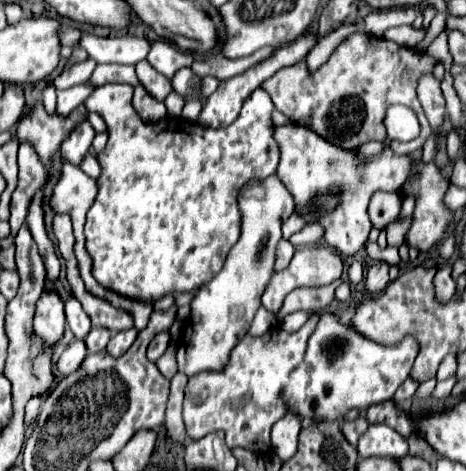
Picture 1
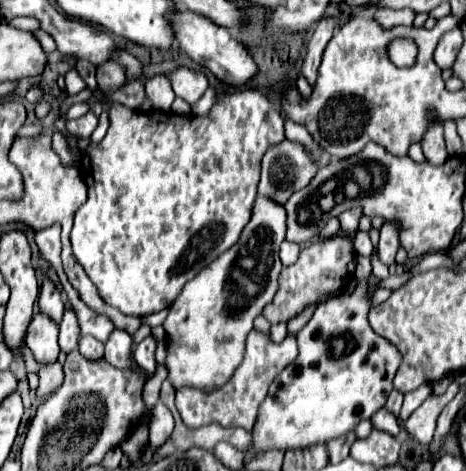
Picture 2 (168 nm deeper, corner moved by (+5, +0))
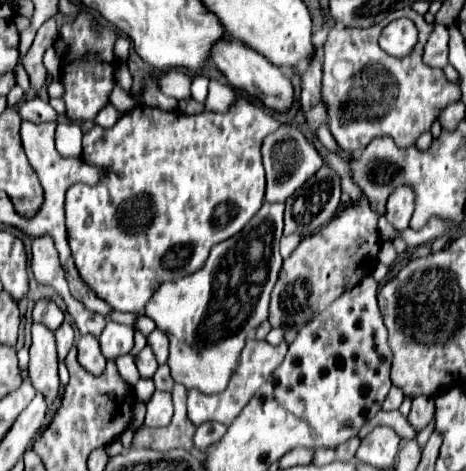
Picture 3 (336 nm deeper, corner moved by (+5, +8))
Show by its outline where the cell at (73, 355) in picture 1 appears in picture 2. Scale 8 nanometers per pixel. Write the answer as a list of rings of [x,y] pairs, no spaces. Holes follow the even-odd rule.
[[[58,362],[50,364],[50,368],[40,368],[38,372],[40,376],[40,384],[36,388],[36,398],[46,398],[48,394],[52,394],[64,380],[64,372],[62,366]]]

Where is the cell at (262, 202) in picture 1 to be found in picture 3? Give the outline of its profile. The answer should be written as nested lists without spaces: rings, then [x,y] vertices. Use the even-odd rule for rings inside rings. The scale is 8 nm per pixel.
[[[264,202],[258,216],[238,236],[210,250],[206,264],[198,272],[162,284],[146,304],[144,314],[170,338],[168,366],[174,382],[198,388],[204,394],[218,394],[226,388],[238,368],[248,332],[268,318],[270,292],[282,268],[278,250],[284,228],[282,216],[284,204]]]

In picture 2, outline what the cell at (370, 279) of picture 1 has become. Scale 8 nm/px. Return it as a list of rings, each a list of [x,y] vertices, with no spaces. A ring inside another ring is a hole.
[[[386,220],[384,226],[380,228],[380,244],[378,244],[380,260],[390,266],[394,262],[398,248],[400,248],[400,222]]]

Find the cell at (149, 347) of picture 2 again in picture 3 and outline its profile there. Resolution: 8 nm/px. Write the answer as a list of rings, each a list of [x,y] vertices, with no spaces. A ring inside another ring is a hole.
[[[144,346],[144,348],[140,350],[140,354],[136,356],[136,366],[138,366],[142,378],[152,378],[152,376],[154,376],[154,372],[156,372],[156,368],[158,368],[158,362],[156,362],[150,346]]]

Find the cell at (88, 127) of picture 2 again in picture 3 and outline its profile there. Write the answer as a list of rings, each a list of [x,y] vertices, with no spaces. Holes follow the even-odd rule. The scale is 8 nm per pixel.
[[[82,12],[72,24],[64,26],[60,30],[60,38],[70,46],[70,50],[62,58],[62,84],[66,88],[66,94],[62,100],[66,100],[66,116],[70,120],[94,120],[96,114],[106,106],[108,96],[114,82],[114,40],[116,32],[112,28],[104,28],[100,34],[96,34],[92,28],[92,16],[88,12]]]

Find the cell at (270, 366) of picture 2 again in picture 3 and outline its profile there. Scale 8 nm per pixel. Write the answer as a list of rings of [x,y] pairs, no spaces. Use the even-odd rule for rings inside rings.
[[[246,338],[246,346],[242,350],[242,356],[240,356],[240,366],[238,370],[232,374],[230,382],[228,382],[228,388],[216,396],[210,396],[210,394],[202,394],[198,392],[196,388],[190,388],[188,390],[188,418],[192,420],[194,426],[200,426],[208,420],[214,420],[214,422],[222,422],[222,424],[232,424],[238,414],[242,412],[242,408],[252,400],[254,392],[260,388],[262,382],[266,382],[270,378],[270,374],[280,366],[280,362],[284,360],[286,352],[288,352],[288,342],[280,342],[278,346],[272,346],[268,344],[266,340],[256,340],[256,338]]]

